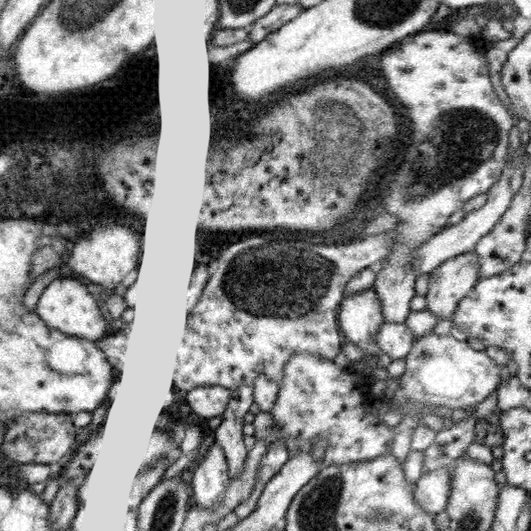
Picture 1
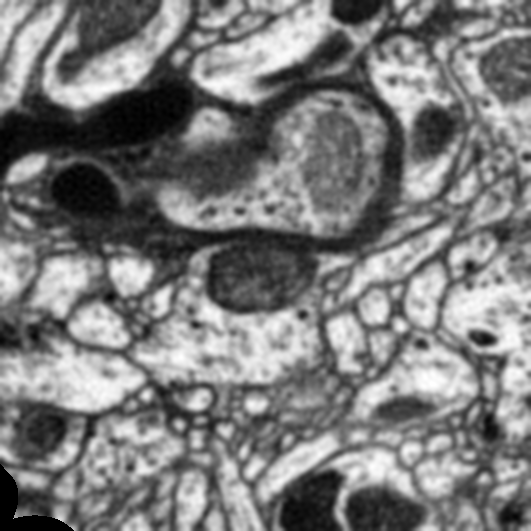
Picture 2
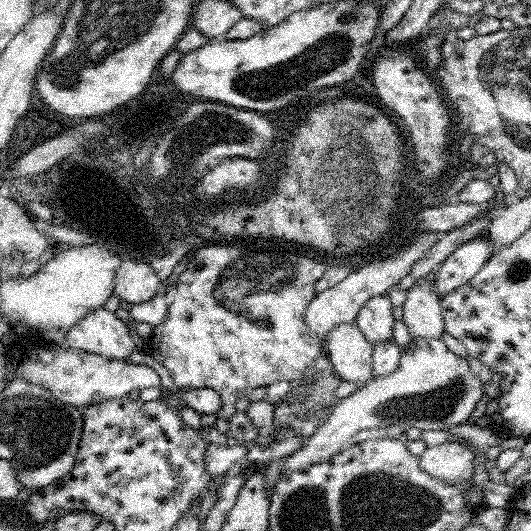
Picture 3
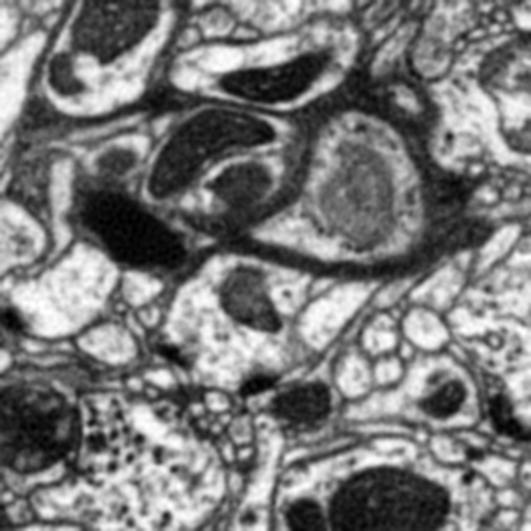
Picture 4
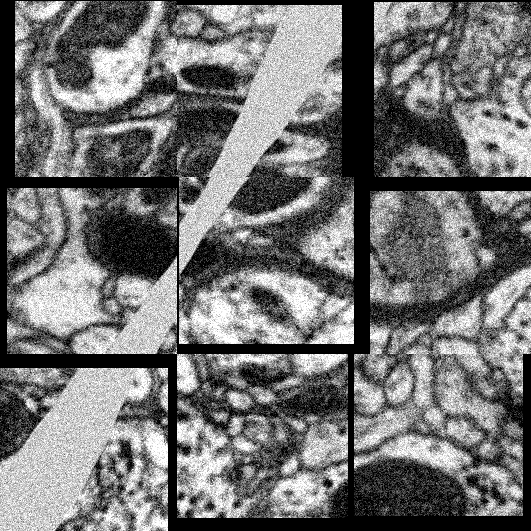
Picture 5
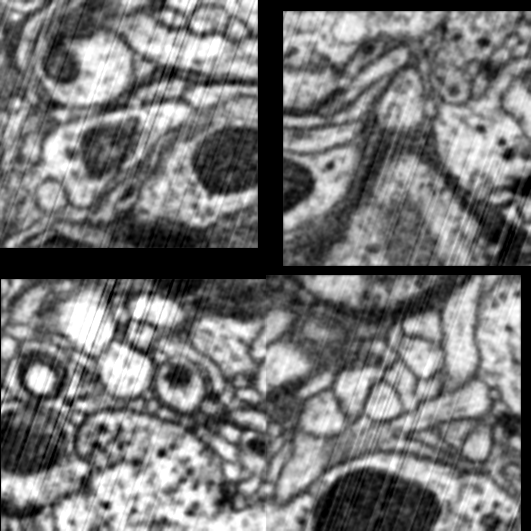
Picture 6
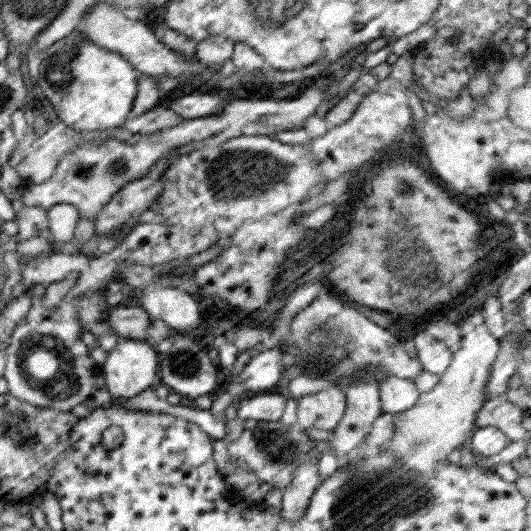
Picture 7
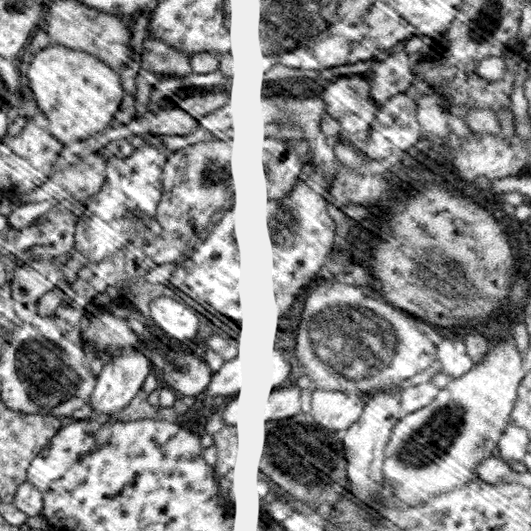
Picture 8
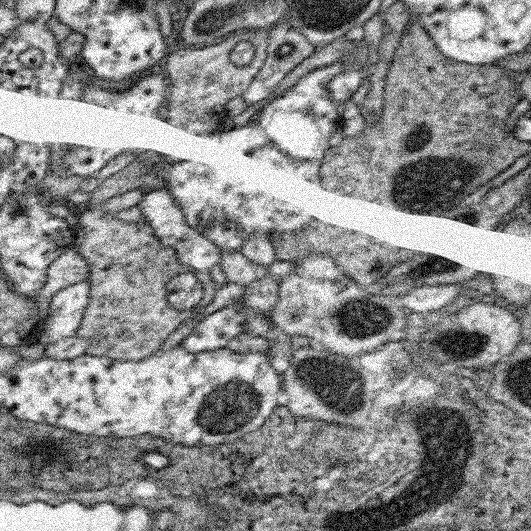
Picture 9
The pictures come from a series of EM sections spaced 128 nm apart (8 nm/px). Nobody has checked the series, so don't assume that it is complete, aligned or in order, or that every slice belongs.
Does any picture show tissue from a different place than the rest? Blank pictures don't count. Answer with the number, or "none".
9

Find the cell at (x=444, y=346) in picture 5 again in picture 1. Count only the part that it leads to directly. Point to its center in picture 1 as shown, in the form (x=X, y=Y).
(x=454, y=278)

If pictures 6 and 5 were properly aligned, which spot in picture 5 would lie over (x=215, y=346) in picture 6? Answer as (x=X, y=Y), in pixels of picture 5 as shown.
(x=233, y=333)

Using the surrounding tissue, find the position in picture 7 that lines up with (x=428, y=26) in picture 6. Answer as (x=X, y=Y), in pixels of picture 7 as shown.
(x=411, y=15)

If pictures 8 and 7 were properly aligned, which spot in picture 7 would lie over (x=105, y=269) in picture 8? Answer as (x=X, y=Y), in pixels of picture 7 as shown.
(x=114, y=268)

